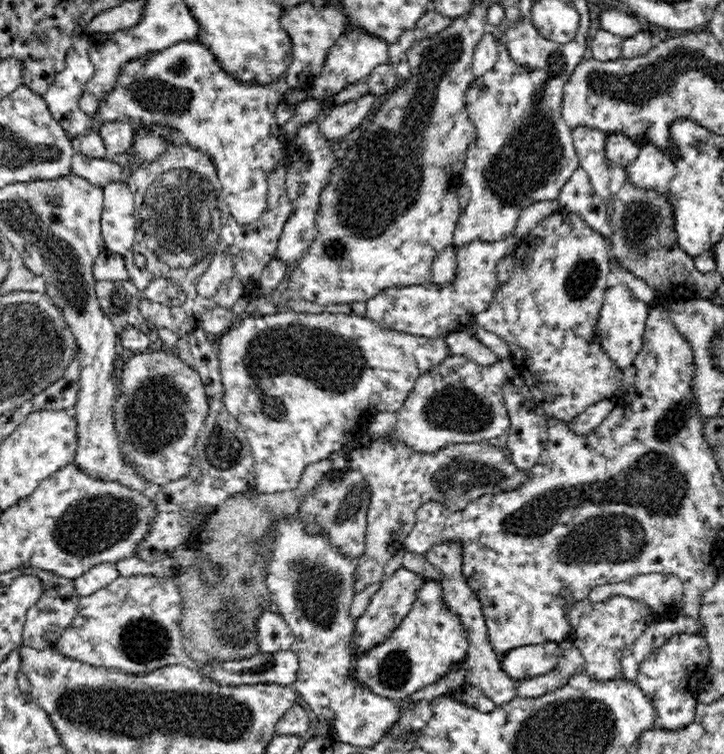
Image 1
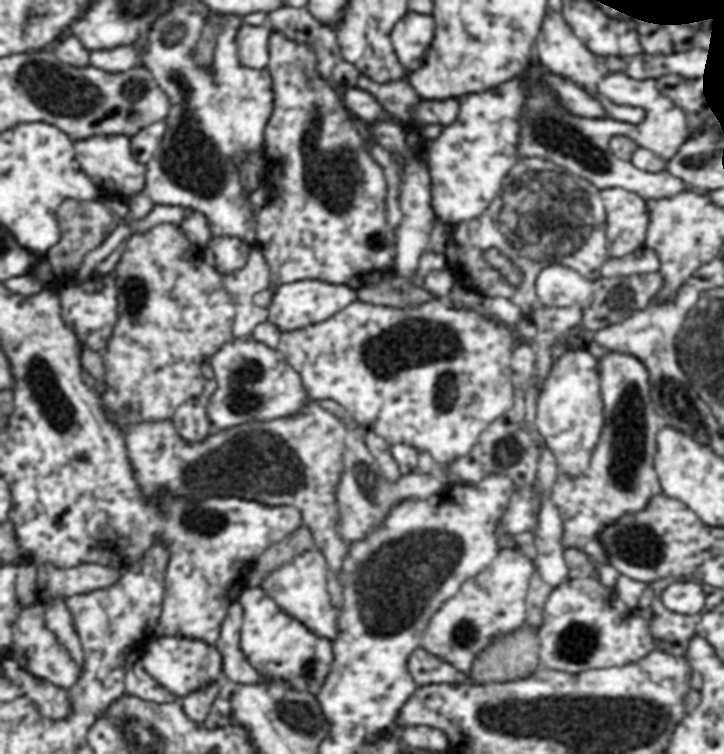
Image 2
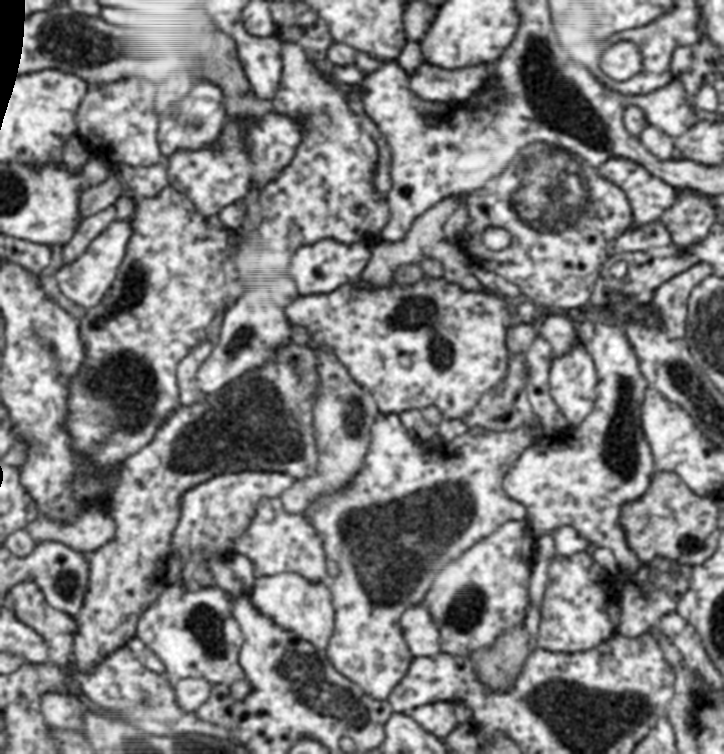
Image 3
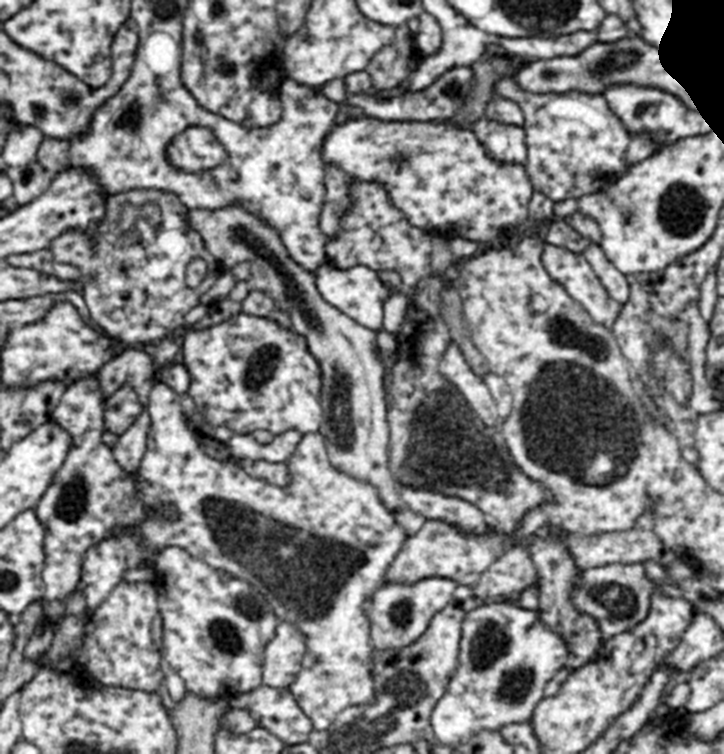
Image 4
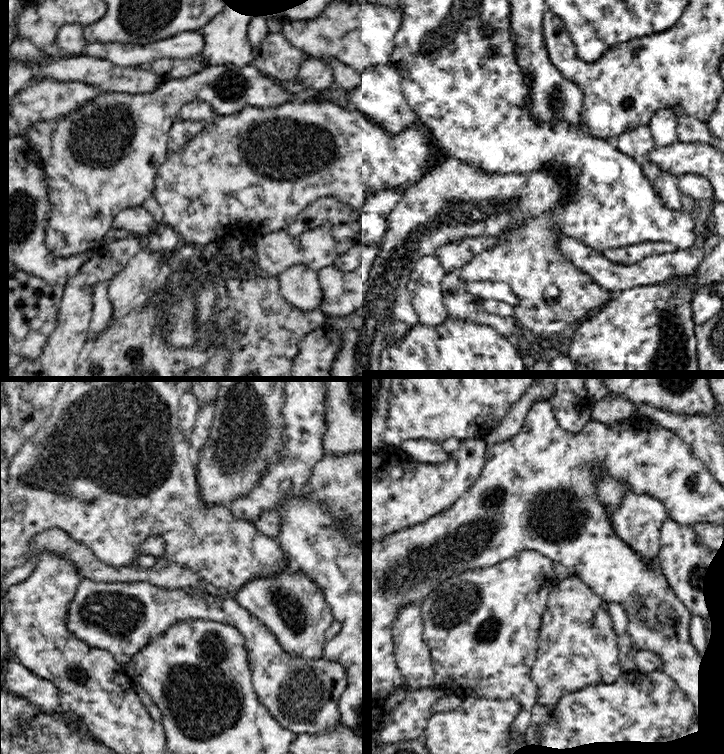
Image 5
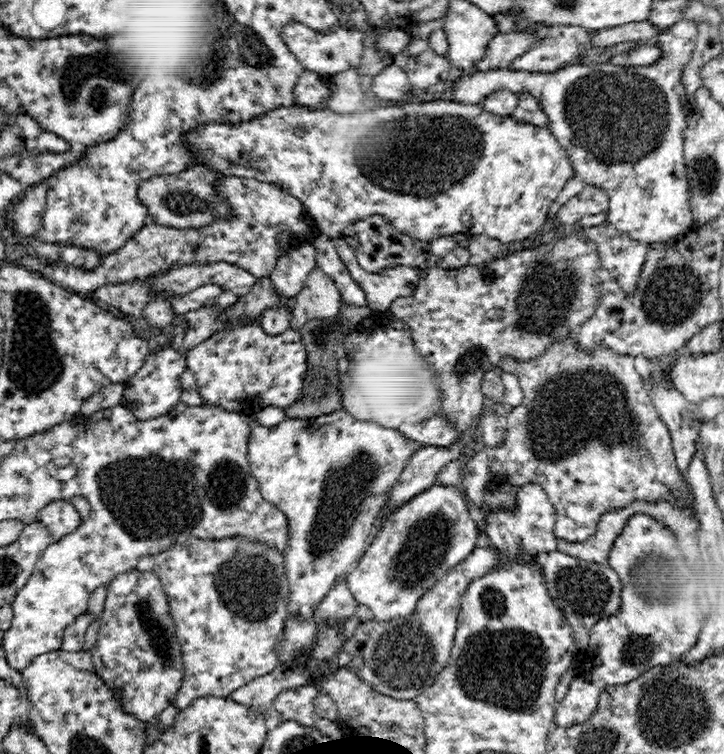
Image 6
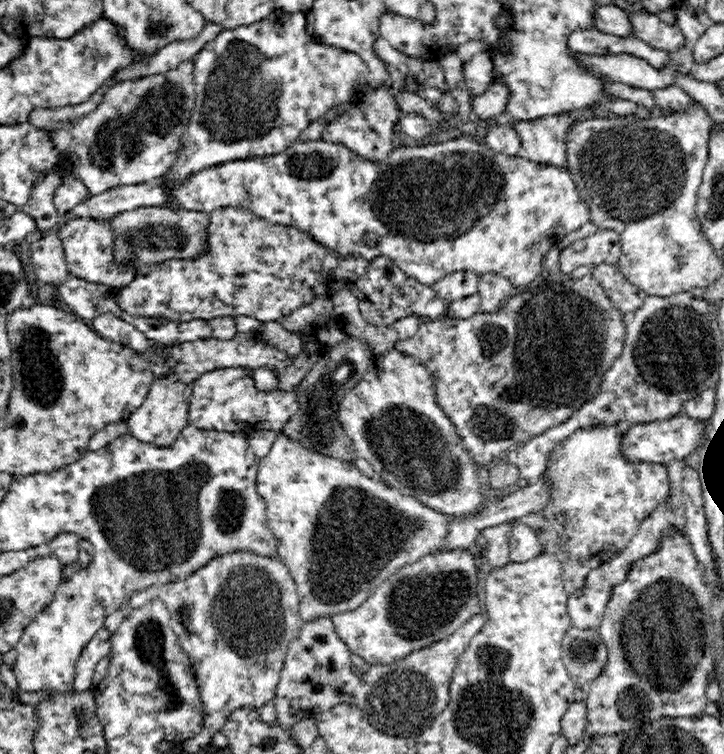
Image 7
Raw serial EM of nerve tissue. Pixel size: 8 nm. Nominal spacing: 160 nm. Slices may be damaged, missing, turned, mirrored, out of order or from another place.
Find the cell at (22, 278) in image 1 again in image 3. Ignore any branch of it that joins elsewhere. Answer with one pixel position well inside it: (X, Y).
(662, 359)

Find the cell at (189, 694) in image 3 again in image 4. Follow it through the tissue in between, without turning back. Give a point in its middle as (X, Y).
(521, 736)

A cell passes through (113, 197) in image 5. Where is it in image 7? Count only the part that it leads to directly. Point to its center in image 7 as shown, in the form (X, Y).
(643, 175)

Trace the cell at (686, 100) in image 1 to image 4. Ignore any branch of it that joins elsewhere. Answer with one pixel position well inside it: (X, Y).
(601, 66)

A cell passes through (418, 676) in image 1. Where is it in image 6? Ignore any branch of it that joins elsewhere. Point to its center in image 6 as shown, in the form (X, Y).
(408, 551)

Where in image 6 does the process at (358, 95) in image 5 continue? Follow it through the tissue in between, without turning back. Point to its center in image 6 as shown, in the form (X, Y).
(311, 92)

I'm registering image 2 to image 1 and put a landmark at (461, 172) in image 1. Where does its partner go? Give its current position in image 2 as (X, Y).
(265, 169)

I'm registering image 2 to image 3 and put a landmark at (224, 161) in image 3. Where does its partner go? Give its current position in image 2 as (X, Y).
(218, 197)

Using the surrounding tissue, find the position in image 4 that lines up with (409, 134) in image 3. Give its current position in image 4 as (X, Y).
(281, 164)

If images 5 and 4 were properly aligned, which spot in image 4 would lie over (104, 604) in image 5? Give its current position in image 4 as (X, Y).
(595, 586)

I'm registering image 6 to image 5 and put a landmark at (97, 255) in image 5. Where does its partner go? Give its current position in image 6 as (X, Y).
(620, 236)

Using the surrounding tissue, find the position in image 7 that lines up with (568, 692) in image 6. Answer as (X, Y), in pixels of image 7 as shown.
(563, 749)

